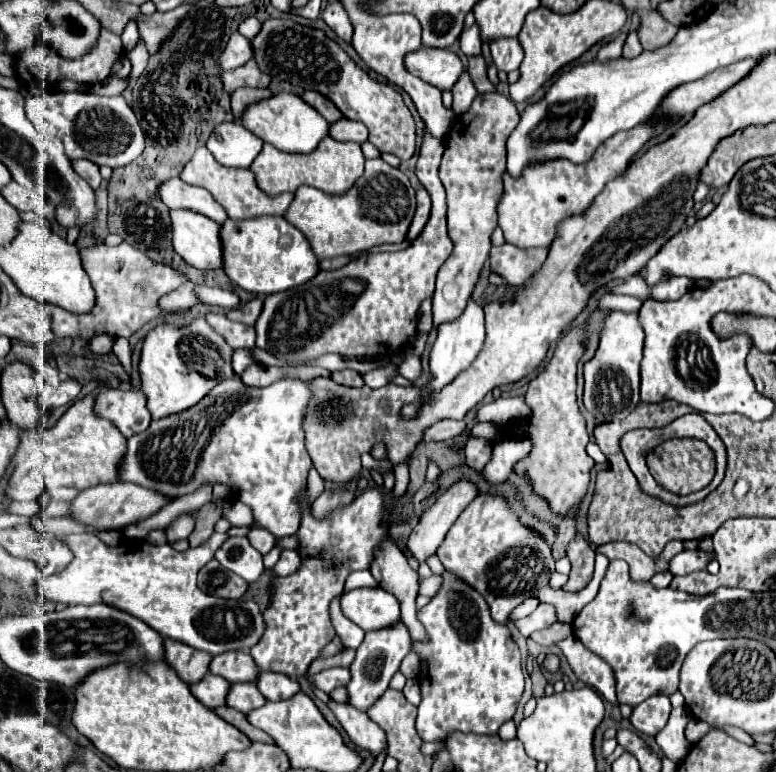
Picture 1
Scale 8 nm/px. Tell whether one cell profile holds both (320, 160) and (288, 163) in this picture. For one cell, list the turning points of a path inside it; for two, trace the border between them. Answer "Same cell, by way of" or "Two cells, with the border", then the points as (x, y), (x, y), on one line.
Same cell, by way of (304, 159)

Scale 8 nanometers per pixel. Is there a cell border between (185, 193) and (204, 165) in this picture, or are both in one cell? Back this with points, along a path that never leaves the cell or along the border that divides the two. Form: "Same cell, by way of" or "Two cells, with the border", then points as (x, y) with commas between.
Two cells, with the border (180, 177), (187, 184), (200, 186), (208, 190), (213, 195), (213, 198), (223, 206), (228, 217)

